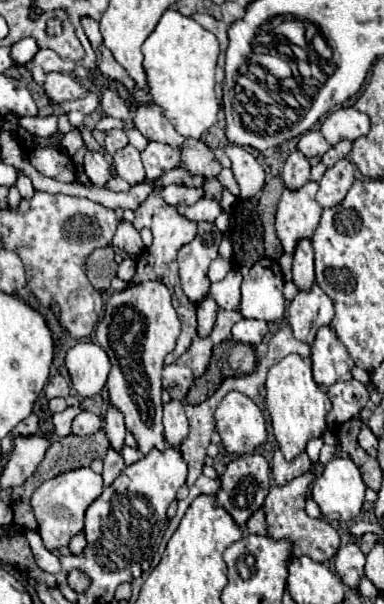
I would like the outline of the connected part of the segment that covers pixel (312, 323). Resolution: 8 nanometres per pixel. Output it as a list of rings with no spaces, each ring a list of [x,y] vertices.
[[[318,284],[310,292],[298,292],[288,308],[288,322],[294,338],[306,344],[314,342],[318,328],[328,326],[334,318],[334,304]]]

